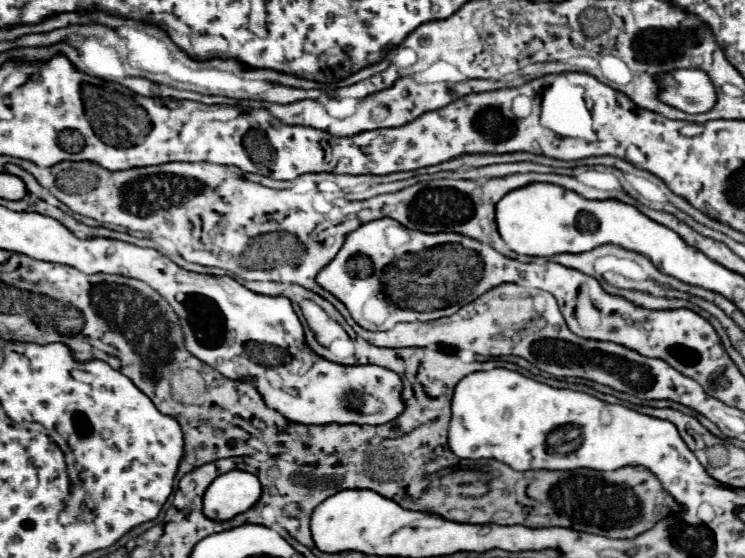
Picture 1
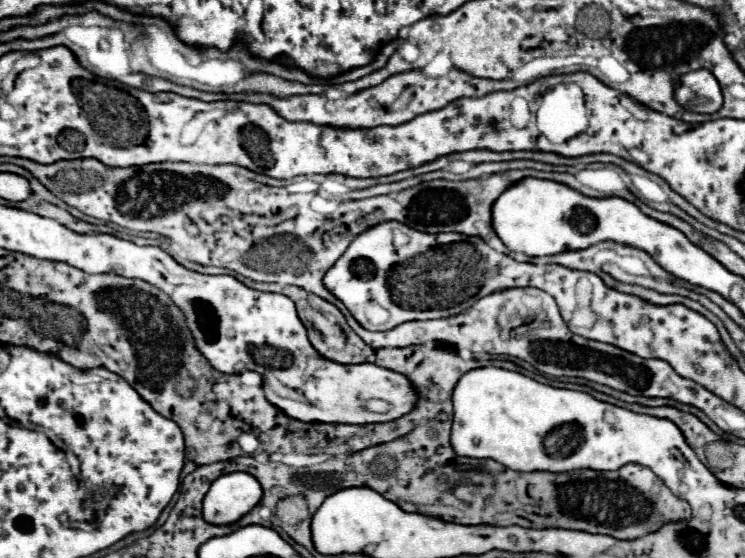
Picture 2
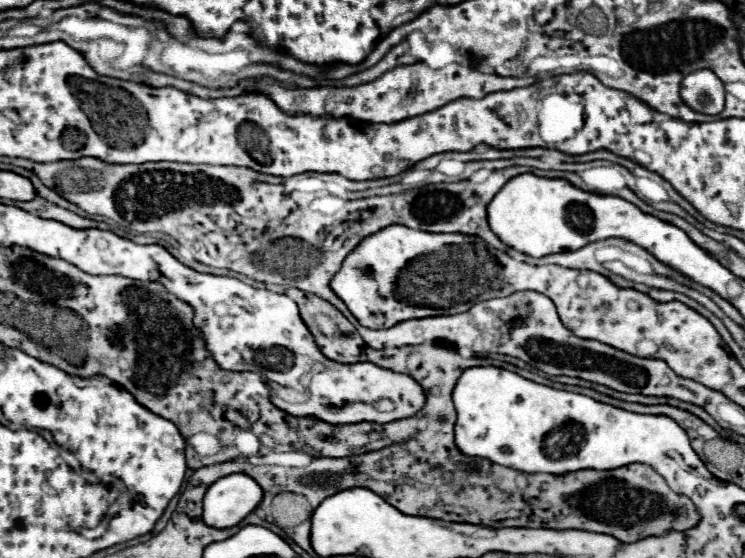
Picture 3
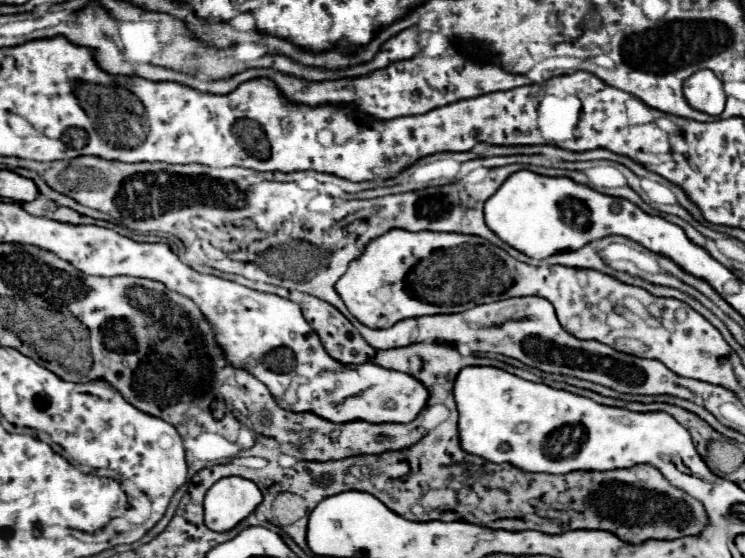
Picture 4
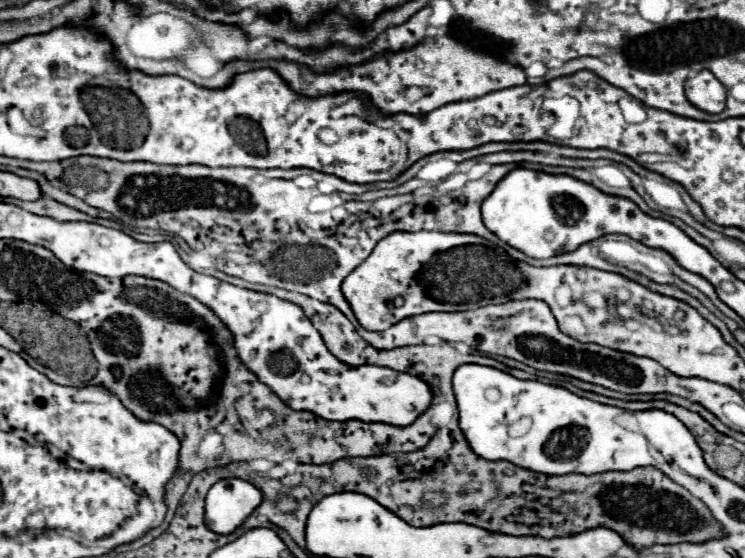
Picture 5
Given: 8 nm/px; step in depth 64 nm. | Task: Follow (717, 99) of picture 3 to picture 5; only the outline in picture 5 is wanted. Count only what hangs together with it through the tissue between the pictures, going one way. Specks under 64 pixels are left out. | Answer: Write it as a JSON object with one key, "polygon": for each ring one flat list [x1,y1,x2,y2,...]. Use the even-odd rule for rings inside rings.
{"polygon":[[698,72,684,82,684,92,688,100,710,114,718,114,726,106,726,88,712,76,712,72]]}

